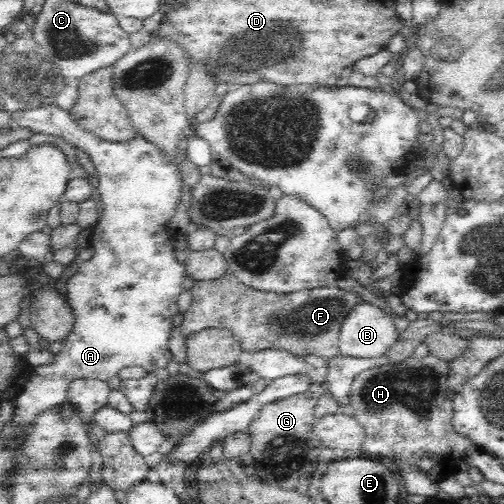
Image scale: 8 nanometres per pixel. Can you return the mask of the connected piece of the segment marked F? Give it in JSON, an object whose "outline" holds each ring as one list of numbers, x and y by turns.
{"outline":[[229,271,214,280,194,281,190,294,192,302,190,308,183,313,182,325,179,327,182,339,188,339,206,328,222,328,233,335,244,352,281,350,294,356,316,356,324,361,340,355,339,335,344,318,363,302,360,292,338,287,304,290,288,295,259,292,241,284]]}

